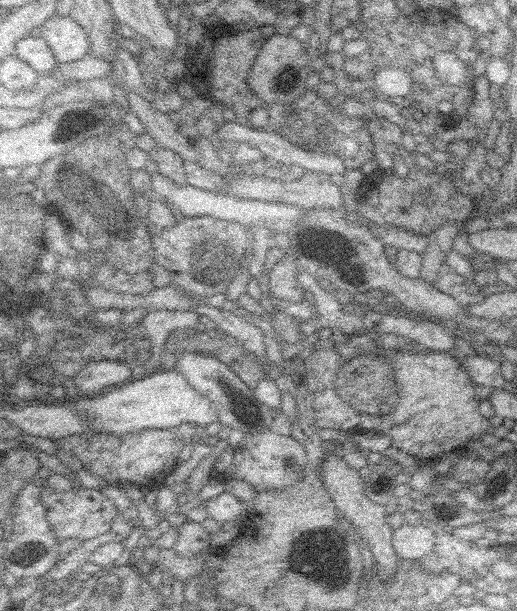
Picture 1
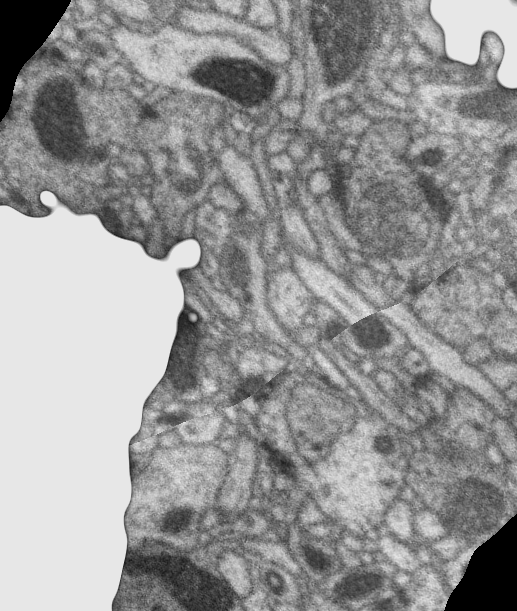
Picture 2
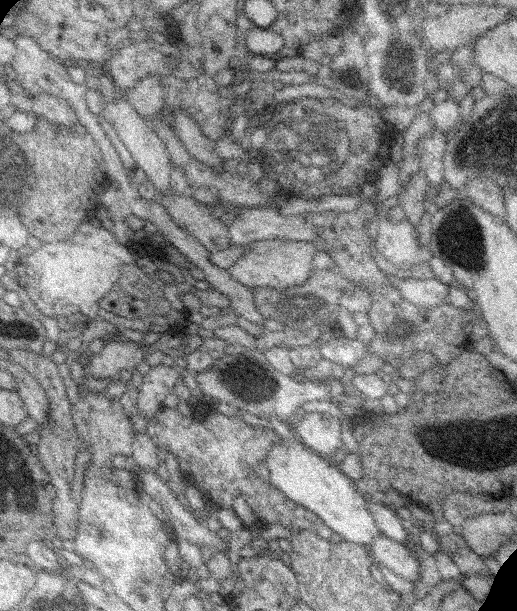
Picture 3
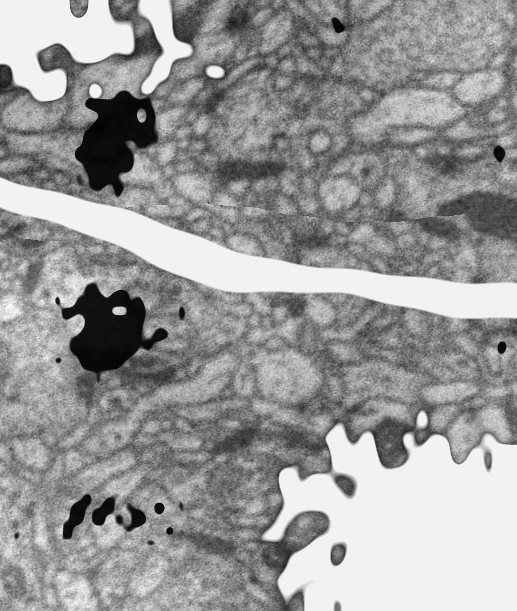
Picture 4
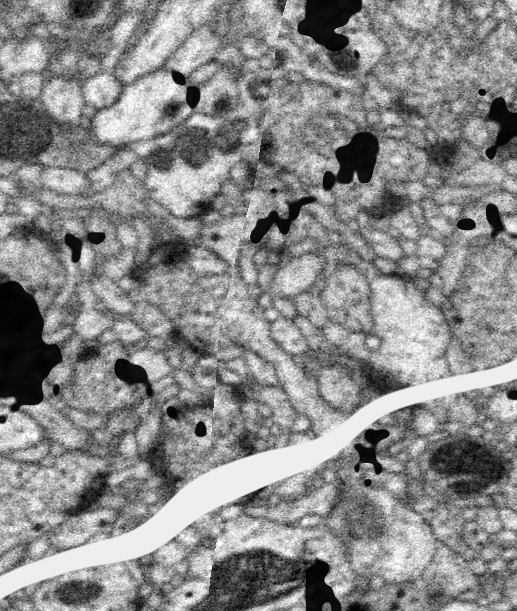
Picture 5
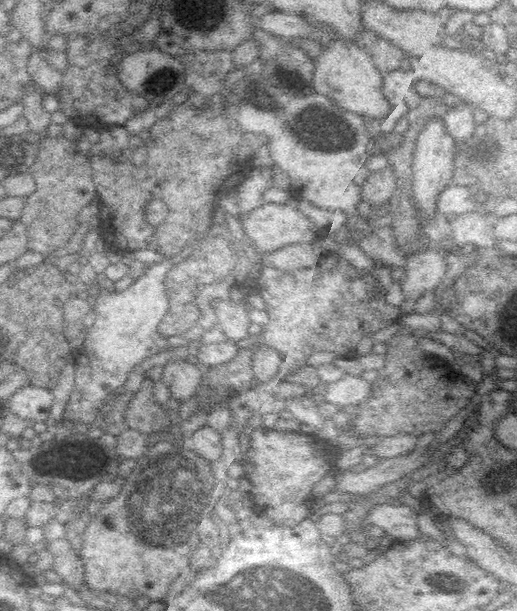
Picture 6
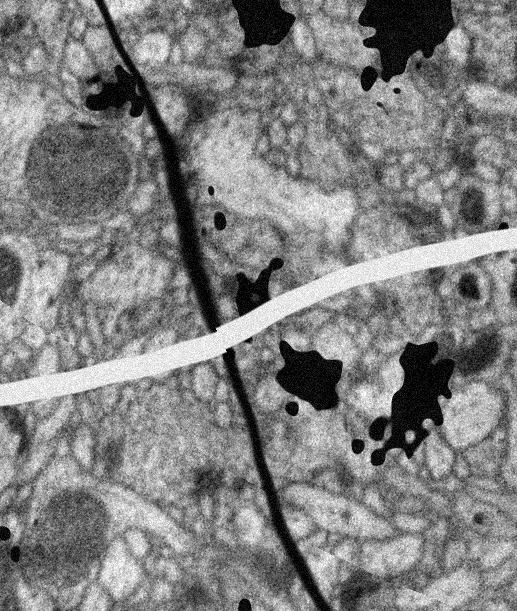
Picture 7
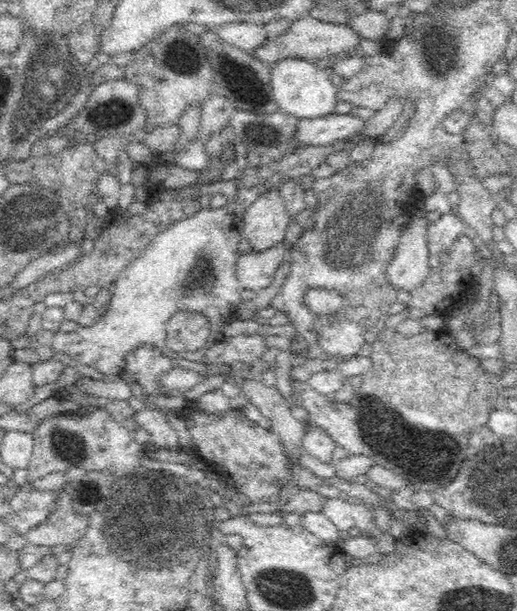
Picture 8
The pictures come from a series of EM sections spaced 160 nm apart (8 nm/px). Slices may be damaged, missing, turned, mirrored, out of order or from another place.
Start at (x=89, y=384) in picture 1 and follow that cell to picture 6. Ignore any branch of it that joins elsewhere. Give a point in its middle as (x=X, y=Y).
(x=351, y=391)

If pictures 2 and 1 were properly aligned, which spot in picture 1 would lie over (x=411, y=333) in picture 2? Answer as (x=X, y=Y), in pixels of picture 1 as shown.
(x=393, y=246)

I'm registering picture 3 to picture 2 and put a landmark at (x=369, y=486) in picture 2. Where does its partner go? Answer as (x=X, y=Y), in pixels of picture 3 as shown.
(x=57, y=263)

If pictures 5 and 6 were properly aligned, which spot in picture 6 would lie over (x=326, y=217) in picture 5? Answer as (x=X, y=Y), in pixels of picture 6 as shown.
(x=183, y=239)

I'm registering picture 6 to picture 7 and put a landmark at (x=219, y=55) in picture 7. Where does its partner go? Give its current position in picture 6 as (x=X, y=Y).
(x=38, y=345)

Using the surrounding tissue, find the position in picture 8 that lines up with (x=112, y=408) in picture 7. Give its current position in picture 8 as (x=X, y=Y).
(x=380, y=449)

